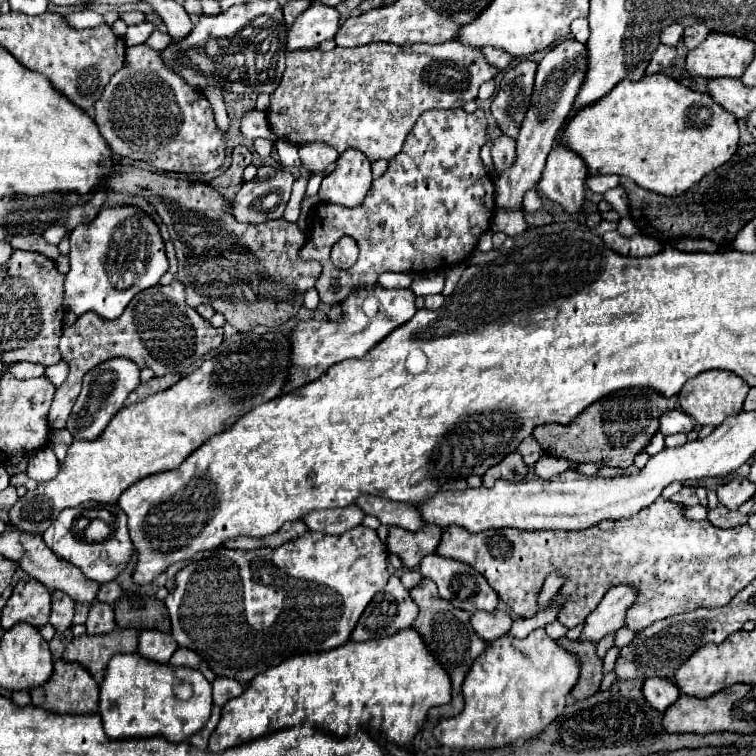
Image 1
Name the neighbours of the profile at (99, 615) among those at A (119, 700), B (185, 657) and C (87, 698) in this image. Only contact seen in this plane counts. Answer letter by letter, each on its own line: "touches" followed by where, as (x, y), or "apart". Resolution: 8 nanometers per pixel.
A: apart
B: apart
C: apart

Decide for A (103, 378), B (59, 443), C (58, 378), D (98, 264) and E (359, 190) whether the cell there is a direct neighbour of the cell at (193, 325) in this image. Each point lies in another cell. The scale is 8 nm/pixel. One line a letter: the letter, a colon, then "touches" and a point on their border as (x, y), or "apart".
A: touches (93, 368)
B: touches (58, 428)
C: touches (67, 375)
D: touches (123, 309)
E: apart

